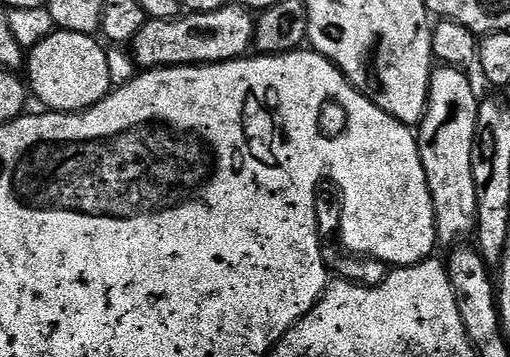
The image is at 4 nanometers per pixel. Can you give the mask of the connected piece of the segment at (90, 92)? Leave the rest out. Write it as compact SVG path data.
M56 29L49 37L45 37L45 41L30 48L26 56L25 79L29 84L30 94L34 98L36 95L44 103L47 111L68 113L88 111L113 90L106 57L104 44L95 35L82 35Z

